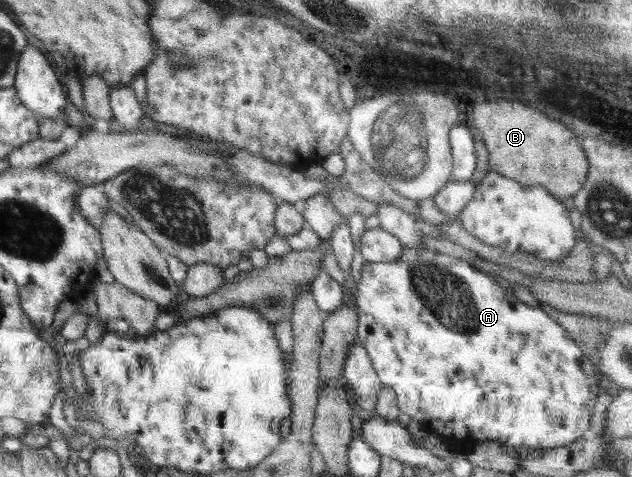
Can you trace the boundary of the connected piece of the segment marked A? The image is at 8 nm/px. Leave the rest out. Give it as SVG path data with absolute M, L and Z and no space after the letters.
M405 247L399 260L393 262L365 261L362 265L362 276L353 284L357 306L357 340L365 347L372 360L381 385L396 393L400 412L408 415L410 420L420 423L421 427L426 427L432 433L462 433L478 441L498 441L506 450L522 453L563 447L588 436L593 408L598 395L603 392L600 377L595 374L593 365L583 350L567 331L547 314L546 308L528 306L514 294L507 294L492 276L484 274L472 263L427 248Z

